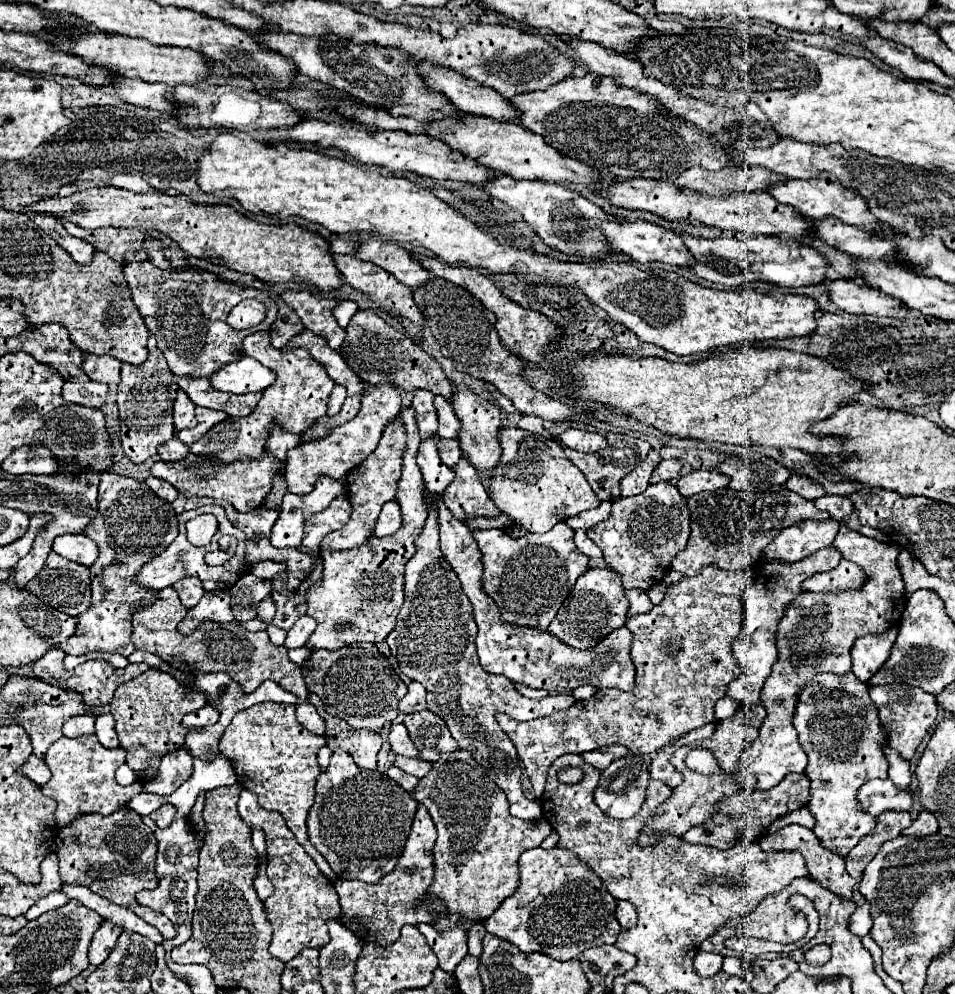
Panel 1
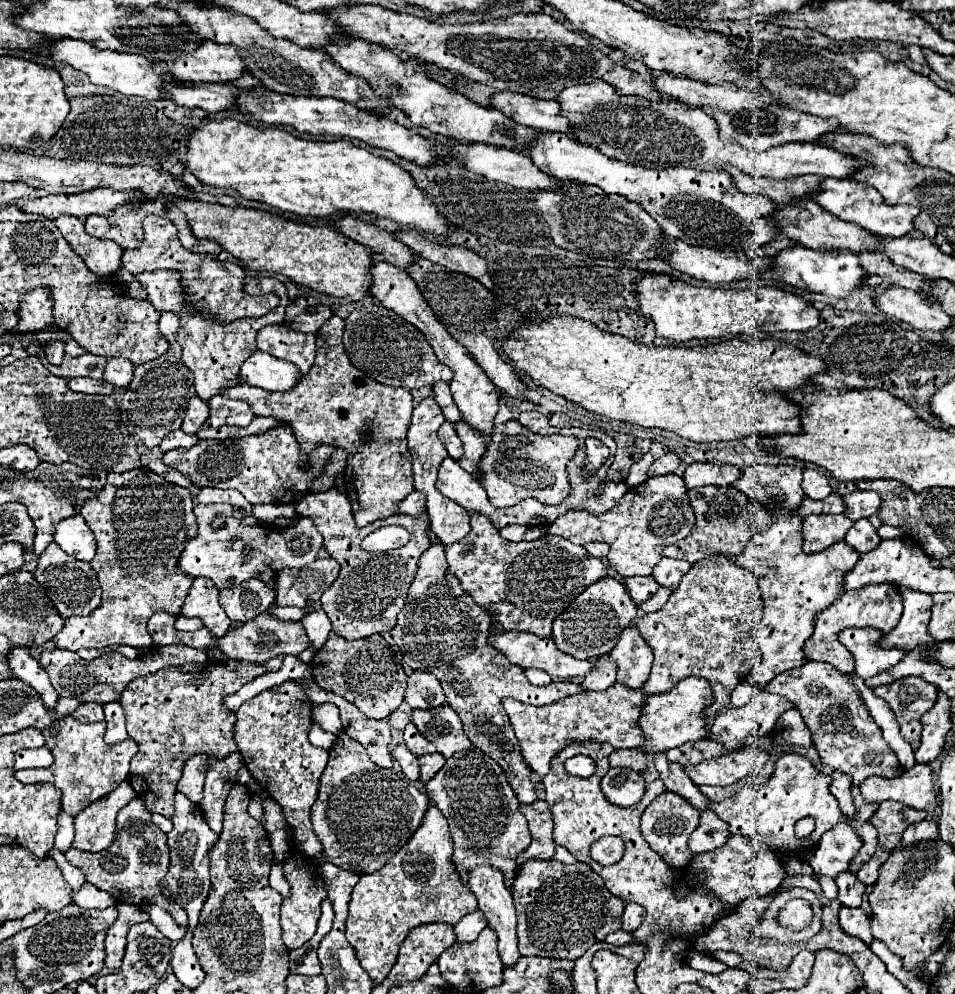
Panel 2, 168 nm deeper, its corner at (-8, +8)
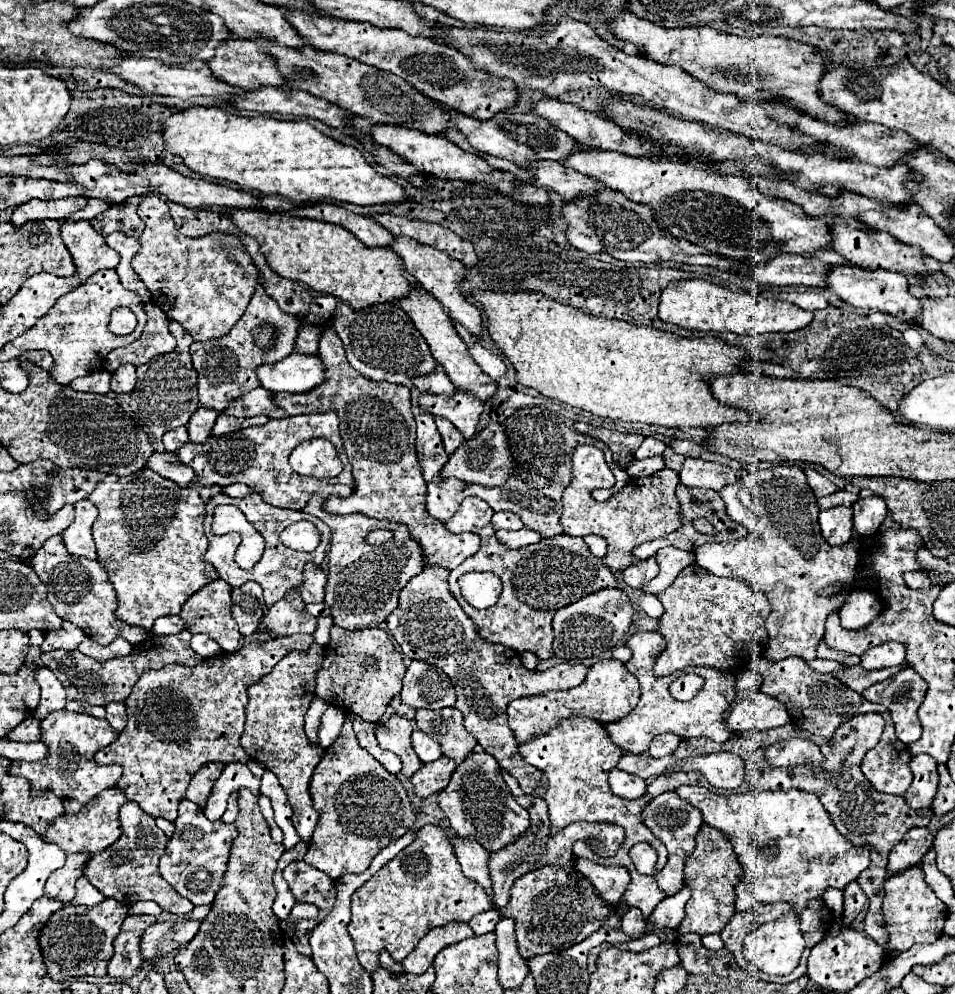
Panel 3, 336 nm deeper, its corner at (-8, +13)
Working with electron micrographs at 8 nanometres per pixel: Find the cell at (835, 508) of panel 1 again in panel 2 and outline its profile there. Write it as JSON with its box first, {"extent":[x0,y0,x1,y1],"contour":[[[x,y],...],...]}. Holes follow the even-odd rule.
{"extent":[844,491,880,521],"contour":[[[854,491],[850,495],[844,495],[844,501],[846,501],[846,515],[852,519],[852,521],[858,521],[858,519],[868,519],[870,515],[874,515],[880,507],[880,495],[874,493],[874,491]]]}

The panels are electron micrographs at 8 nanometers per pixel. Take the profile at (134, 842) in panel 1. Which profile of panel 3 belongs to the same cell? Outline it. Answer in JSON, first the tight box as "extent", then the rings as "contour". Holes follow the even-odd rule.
{"extent":[84,802,194,914],"contour":[[[126,802],[120,808],[120,822],[122,822],[122,836],[108,846],[104,852],[92,854],[92,858],[84,864],[84,876],[108,898],[114,898],[126,906],[138,900],[154,900],[162,910],[172,914],[190,914],[194,904],[182,898],[160,874],[158,864],[160,856],[166,850],[168,838],[166,834],[154,824],[154,818],[148,816],[144,810],[136,806],[136,802]]]}

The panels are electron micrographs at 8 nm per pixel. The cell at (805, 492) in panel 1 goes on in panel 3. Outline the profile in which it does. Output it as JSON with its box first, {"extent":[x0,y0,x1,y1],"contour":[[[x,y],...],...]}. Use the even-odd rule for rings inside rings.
{"extent":[804,468,838,498],"contour":[[[806,468],[804,472],[806,472],[808,484],[810,484],[810,488],[814,490],[816,498],[828,496],[828,494],[832,494],[832,492],[836,492],[836,490],[838,490],[838,486],[836,486],[836,484],[832,484],[828,478],[824,478],[820,472],[816,472],[816,470],[812,470],[812,468]]]}

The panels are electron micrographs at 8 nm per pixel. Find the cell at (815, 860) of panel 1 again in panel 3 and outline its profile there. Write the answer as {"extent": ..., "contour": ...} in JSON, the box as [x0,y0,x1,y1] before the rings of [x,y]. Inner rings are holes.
{"extent":[844,882,868,924],"contour":[[[850,882],[848,888],[844,888],[844,924],[850,924],[860,910],[864,908],[868,898],[864,898],[864,890],[860,890],[858,882]]]}

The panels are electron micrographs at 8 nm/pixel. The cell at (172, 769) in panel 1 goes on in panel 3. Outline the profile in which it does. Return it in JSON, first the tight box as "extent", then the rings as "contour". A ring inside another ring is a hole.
{"extent":[186,762,224,808],"contour":[[[208,762],[208,766],[202,766],[192,776],[192,782],[188,784],[188,790],[186,790],[186,798],[204,808],[206,798],[208,798],[208,794],[212,790],[212,784],[220,776],[222,768],[224,768],[224,764],[220,764],[220,762]]]}

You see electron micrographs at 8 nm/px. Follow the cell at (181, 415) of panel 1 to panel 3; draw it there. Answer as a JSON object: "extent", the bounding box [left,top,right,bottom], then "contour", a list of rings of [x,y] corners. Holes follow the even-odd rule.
{"extent":[188,406,218,442],"contour":[[[200,406],[196,410],[196,414],[192,414],[190,424],[188,424],[188,432],[190,432],[190,440],[192,442],[204,442],[210,436],[210,430],[216,422],[218,414],[216,410],[208,410],[204,406]]]}

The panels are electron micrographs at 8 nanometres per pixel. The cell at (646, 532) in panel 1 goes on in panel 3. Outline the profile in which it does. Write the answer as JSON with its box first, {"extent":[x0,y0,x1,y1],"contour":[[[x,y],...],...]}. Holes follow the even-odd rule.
{"extent":[560,444,682,572],"contour":[[[580,444],[572,452],[572,482],[562,496],[564,510],[560,516],[560,526],[562,532],[570,536],[586,536],[586,534],[602,536],[608,542],[608,552],[604,556],[606,566],[612,572],[622,572],[638,562],[632,554],[636,546],[654,538],[664,538],[682,526],[680,504],[674,494],[680,480],[678,480],[678,472],[664,468],[646,478],[632,478],[610,500],[596,502],[592,498],[592,490],[596,488],[596,458],[600,456],[604,458],[604,452],[588,444]]]}

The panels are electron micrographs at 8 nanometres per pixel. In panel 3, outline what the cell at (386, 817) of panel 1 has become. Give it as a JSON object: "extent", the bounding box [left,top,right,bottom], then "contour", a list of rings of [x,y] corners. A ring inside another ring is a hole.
{"extent":[304,718,418,880],"contour":[[[350,718],[344,720],[340,736],[326,748],[316,766],[310,782],[310,796],[318,812],[318,824],[304,860],[334,880],[350,872],[364,872],[388,842],[412,830],[418,816],[398,776],[390,774],[376,758],[360,748]]]}

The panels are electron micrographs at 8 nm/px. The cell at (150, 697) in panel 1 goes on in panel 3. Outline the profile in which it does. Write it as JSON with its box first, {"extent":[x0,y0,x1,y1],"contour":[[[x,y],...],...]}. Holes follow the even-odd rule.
{"extent":[94,634,312,820],"contour":[[[292,634],[290,638],[248,644],[234,654],[220,652],[194,668],[168,664],[162,670],[146,670],[124,702],[128,714],[124,732],[106,750],[102,748],[94,760],[98,764],[120,764],[124,768],[116,786],[126,792],[128,800],[138,802],[146,814],[176,820],[178,802],[186,794],[188,780],[202,764],[246,764],[250,760],[240,746],[246,722],[246,690],[268,674],[288,652],[304,652],[312,642],[312,634]]]}

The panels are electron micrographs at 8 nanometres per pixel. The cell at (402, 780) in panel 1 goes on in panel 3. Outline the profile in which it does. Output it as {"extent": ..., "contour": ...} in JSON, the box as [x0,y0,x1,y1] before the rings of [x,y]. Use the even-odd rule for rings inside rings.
{"extent":[376,716,422,778],"contour":[[[392,716],[388,720],[388,724],[378,726],[378,730],[376,730],[378,744],[386,750],[392,750],[396,756],[400,756],[402,774],[408,778],[422,766],[420,758],[416,756],[416,752],[410,744],[412,730],[414,730],[414,724],[406,718],[400,718],[400,716]]]}

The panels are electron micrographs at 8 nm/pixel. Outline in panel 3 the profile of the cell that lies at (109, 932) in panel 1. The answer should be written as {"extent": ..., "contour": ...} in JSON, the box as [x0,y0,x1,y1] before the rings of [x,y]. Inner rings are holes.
{"extent":[108,916,156,978],"contour":[[[128,916],[122,922],[120,934],[114,940],[114,956],[108,962],[108,976],[114,978],[130,978],[140,972],[140,936],[142,932],[154,924],[156,918],[152,916]]]}

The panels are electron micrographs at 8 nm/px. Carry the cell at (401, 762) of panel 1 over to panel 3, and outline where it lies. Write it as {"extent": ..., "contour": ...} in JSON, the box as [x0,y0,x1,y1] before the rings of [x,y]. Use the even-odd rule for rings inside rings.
{"extent":[410,756,456,798],"contour":[[[446,756],[438,758],[436,762],[422,764],[422,768],[410,778],[412,786],[414,786],[414,792],[424,798],[424,796],[430,796],[434,792],[444,790],[444,786],[448,784],[454,768],[456,768],[456,762],[452,762]]]}

